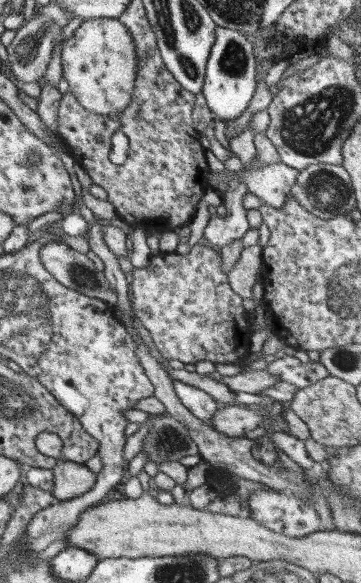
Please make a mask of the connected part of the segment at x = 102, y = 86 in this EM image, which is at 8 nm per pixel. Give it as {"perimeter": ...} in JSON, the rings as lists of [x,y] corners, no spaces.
{"perimeter":[[[117,19],[84,20],[70,38],[62,41],[60,61],[68,91],[85,110],[114,117],[130,103],[138,67],[136,52],[129,31]]]}

